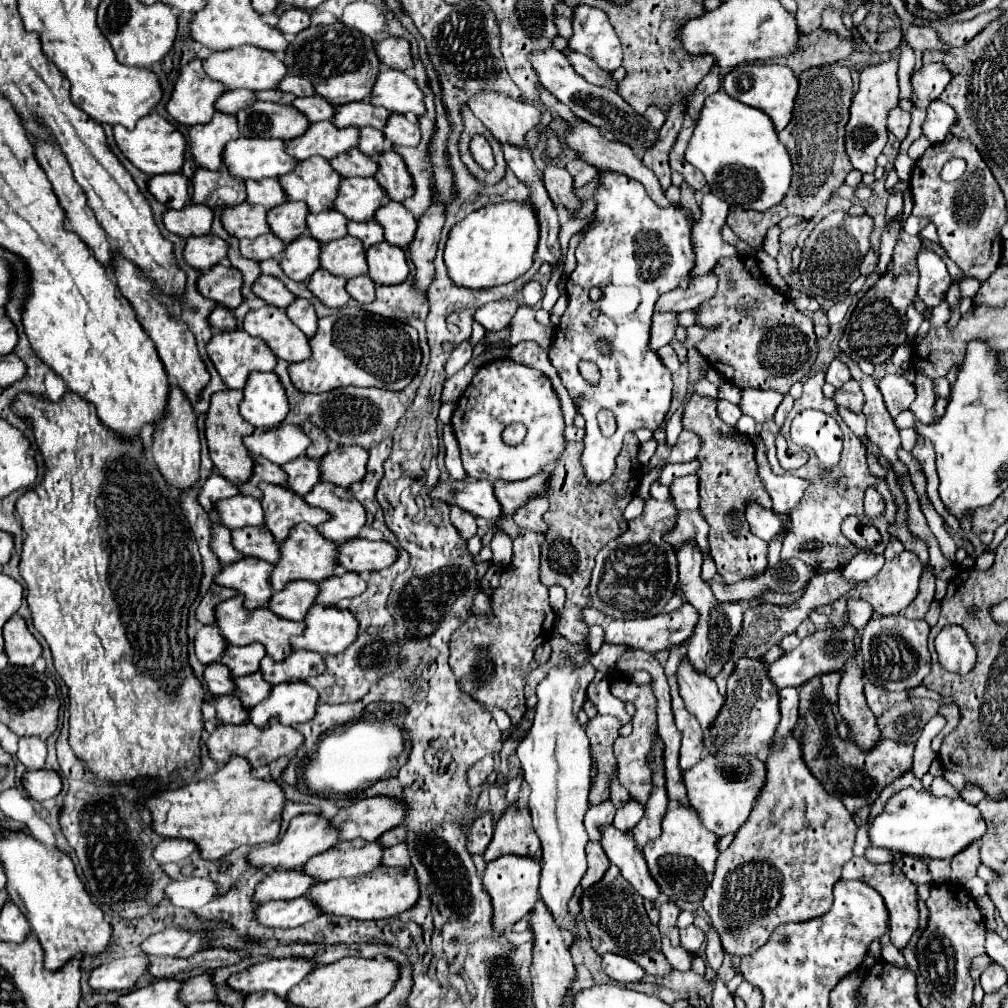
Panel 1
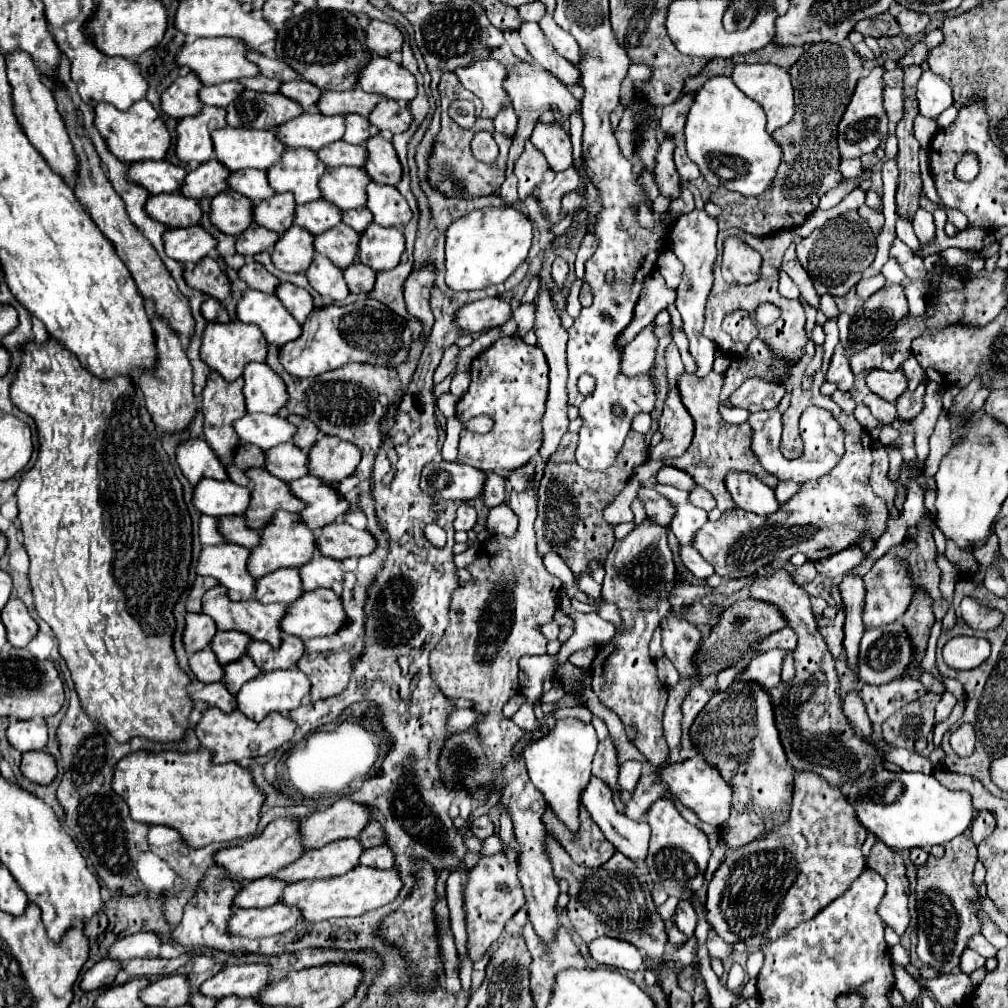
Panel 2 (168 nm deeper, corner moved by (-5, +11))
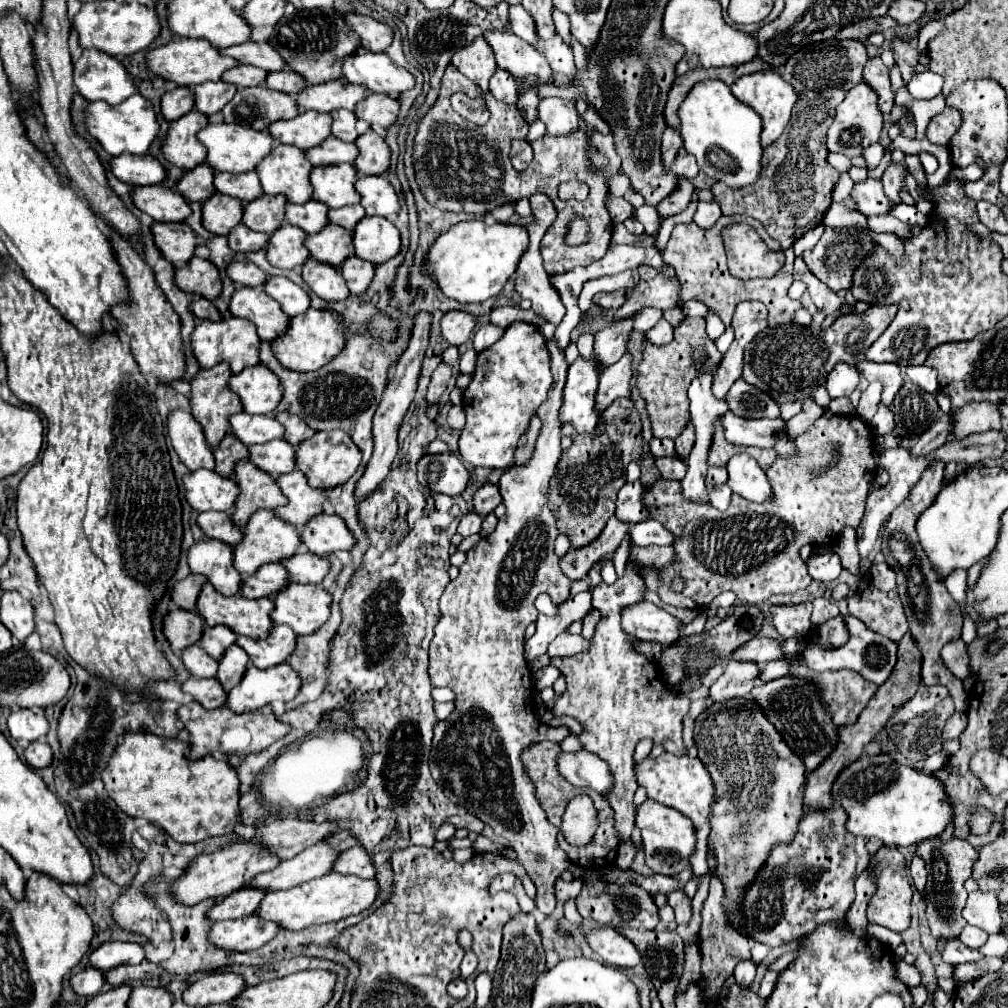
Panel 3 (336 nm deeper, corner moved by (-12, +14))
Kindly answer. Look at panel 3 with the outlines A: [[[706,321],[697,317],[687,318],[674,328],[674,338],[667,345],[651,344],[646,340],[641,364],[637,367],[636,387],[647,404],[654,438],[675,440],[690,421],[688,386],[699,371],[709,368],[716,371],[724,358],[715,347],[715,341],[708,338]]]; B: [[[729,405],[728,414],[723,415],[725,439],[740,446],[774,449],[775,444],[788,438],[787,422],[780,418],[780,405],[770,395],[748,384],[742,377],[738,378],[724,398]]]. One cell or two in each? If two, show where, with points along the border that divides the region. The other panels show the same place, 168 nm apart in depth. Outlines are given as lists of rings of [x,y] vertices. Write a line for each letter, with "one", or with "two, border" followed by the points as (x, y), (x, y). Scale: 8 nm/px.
A: one
B: two, border (729, 411), (742, 417), (779, 418)

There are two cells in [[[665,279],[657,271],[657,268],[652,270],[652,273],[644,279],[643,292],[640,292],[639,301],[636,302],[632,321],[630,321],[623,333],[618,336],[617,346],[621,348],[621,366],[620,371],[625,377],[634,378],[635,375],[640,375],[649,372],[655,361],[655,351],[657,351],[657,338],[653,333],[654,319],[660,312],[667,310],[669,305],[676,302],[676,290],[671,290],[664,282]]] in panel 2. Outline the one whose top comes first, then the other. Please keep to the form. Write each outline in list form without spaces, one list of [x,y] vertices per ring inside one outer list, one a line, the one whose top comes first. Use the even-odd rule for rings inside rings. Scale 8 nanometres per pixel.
[[[657,268],[644,279],[643,292],[640,292],[639,301],[636,302],[632,321],[618,336],[617,346],[619,348],[623,348],[633,338],[636,338],[641,329],[653,324],[656,315],[667,310],[669,305],[675,304],[676,290],[671,290],[664,281],[664,277],[659,274]]]
[[[653,324],[641,329],[636,338],[621,348],[620,371],[625,377],[634,378],[649,372],[655,361],[655,351],[657,351],[657,338],[653,333]]]

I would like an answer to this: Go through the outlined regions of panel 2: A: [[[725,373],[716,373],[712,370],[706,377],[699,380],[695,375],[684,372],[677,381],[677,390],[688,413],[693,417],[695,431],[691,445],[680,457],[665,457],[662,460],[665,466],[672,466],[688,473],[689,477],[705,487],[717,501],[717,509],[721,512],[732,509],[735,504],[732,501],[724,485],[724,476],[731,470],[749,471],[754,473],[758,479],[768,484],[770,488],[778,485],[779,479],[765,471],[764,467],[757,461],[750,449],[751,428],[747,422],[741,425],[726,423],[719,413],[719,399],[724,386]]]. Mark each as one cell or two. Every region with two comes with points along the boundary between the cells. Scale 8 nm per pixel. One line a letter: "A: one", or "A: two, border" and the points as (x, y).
A: one

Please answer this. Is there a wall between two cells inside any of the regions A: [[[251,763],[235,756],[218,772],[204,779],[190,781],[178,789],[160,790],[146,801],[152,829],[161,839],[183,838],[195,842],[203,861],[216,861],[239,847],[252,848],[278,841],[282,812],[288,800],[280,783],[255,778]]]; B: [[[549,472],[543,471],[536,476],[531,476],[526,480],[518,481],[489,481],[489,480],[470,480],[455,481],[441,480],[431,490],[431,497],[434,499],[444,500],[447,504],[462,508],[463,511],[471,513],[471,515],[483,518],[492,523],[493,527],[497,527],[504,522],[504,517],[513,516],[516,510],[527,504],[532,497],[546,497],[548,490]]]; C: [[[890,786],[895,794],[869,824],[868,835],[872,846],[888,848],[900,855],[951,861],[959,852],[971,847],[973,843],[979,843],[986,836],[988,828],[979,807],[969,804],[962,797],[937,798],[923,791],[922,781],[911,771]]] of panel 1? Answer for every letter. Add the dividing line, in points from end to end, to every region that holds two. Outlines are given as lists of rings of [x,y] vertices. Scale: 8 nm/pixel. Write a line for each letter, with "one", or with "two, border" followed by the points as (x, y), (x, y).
A: one
B: two, border (494, 481), (494, 496), (501, 506), (504, 516)
C: two, border (922, 790), (909, 787), (895, 793)

